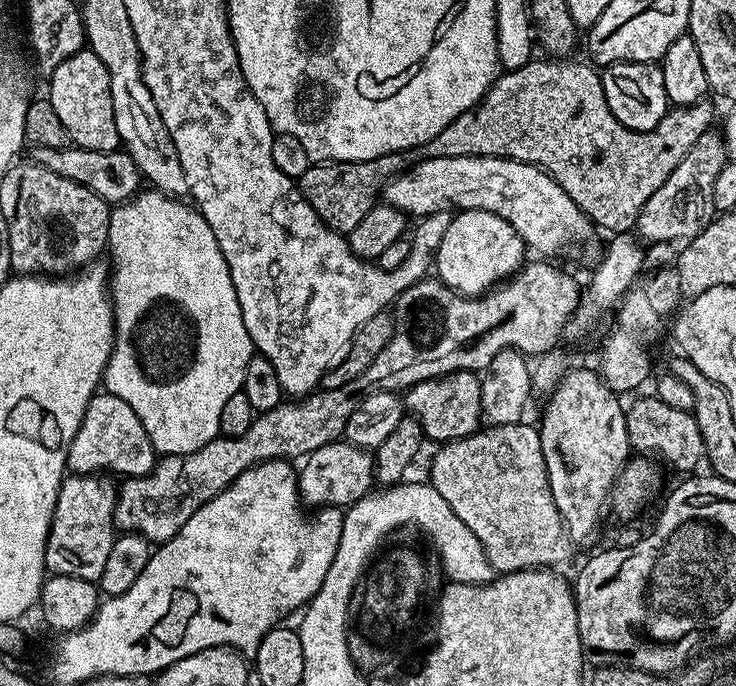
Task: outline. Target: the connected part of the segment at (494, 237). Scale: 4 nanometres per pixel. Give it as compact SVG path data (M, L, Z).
M486 210L457 211L452 220L446 226L446 234L442 234L442 242L436 251L434 272L439 280L459 292L461 296L482 296L485 292L496 287L497 284L509 279L512 273L517 271L525 263L526 245L520 235L498 214Z

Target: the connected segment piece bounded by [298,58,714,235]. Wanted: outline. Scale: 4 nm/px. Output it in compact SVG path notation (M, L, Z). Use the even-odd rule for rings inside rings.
M533 58L526 66L503 71L488 88L486 95L470 111L464 111L446 129L422 146L407 148L408 156L398 156L395 152L388 154L388 160L374 158L376 164L367 160L325 160L312 162L301 176L298 176L300 195L322 218L322 222L335 232L347 234L366 218L364 208L374 206L383 193L384 185L397 176L396 168L406 171L418 161L430 158L446 157L502 157L533 164L550 173L562 190L569 194L574 204L587 214L595 227L608 230L616 235L633 231L642 206L649 200L671 171L686 156L698 138L711 129L714 120L714 108L709 99L698 103L675 105L665 114L657 126L650 131L632 131L623 126L606 103L605 91L602 90L601 73L591 63L579 64L573 58Z

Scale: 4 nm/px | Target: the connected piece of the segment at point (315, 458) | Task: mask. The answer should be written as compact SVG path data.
M341 438L334 440L326 446L318 446L308 456L303 457L302 463L298 468L298 487L300 489L300 499L305 505L316 504L315 506L327 506L329 508L347 509L350 504L357 502L373 491L376 479L376 461L373 453L367 448L359 448L349 444L347 440Z

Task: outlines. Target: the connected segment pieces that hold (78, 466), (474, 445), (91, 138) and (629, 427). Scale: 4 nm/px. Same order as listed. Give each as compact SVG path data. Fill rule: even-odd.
M100 390L90 398L86 414L82 414L78 434L74 434L70 442L67 471L78 476L112 472L117 472L120 478L145 476L155 468L157 459L156 448L150 442L150 434L146 434L146 426L142 426L138 414L134 414L122 398Z
M528 423L485 427L461 440L441 443L432 456L430 483L450 502L450 510L474 530L496 574L527 568L556 570L574 551L550 494L539 427Z
M90 50L75 52L50 75L46 98L54 106L62 126L66 126L69 141L86 150L114 152L121 147L118 126L114 126L114 98L110 98L110 74L102 66L102 58Z
M648 394L632 405L629 403L624 417L629 449L640 454L651 454L665 465L673 464L678 471L684 472L680 474L692 474L699 469L696 467L705 459L704 443L696 417L691 412L674 410L674 406L666 406L666 402L659 400L656 395Z

